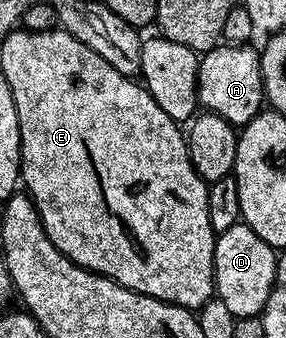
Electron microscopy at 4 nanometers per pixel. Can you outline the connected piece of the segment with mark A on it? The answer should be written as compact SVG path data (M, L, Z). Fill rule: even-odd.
M220 43L199 58L199 105L206 112L216 113L218 117L236 127L248 125L265 105L261 53L258 48L251 48L250 44L229 45Z

